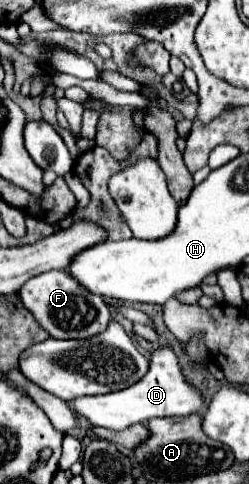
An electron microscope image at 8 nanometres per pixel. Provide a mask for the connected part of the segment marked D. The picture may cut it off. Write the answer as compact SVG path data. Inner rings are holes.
M156 348L150 358L150 370L146 376L136 382L134 386L102 396L82 396L76 398L72 404L72 410L76 416L86 416L94 426L104 426L110 430L124 430L136 422L148 422L156 416L190 416L200 414L204 408L204 396L202 392L190 384L184 374L182 366L178 362L178 356L172 348Z

